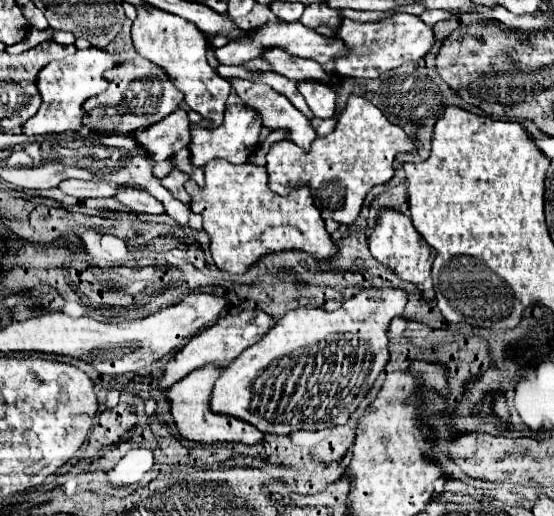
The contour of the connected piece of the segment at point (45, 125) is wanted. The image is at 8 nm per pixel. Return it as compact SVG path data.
M89 48L89 50L77 50L71 56L65 56L63 60L49 62L37 76L37 90L41 94L41 106L33 118L29 118L21 132L25 136L47 136L47 134L59 134L59 132L77 132L83 126L85 110L81 104L99 92L105 92L107 82L103 80L103 72L113 68L117 64L119 52Z

